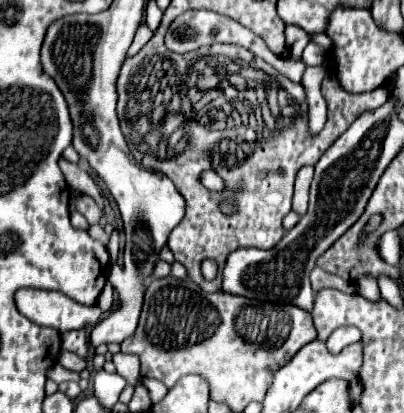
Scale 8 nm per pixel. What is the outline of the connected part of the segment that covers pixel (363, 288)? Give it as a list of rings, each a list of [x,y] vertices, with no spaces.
[[[371,275],[362,276],[356,285],[357,292],[364,298],[377,302],[381,299],[378,283]]]

